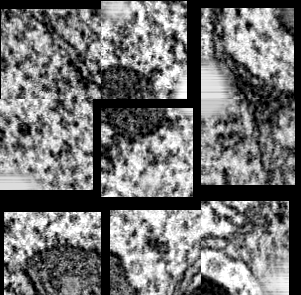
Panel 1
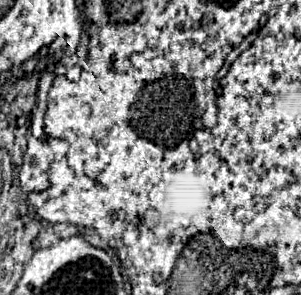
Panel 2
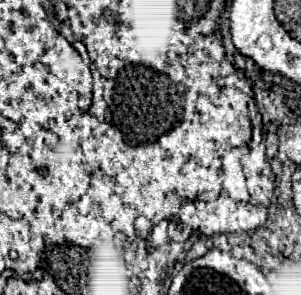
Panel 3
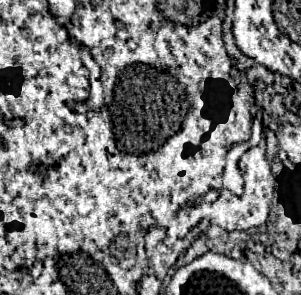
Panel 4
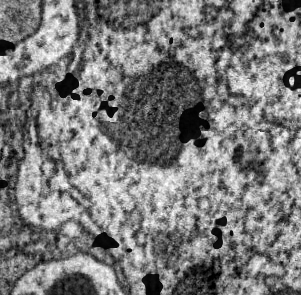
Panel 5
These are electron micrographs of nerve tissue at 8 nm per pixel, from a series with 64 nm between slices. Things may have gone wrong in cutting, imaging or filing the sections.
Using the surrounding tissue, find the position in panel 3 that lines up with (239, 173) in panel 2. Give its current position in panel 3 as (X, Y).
(69, 163)

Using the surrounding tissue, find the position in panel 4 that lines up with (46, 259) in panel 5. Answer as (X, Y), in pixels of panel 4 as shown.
(242, 260)

